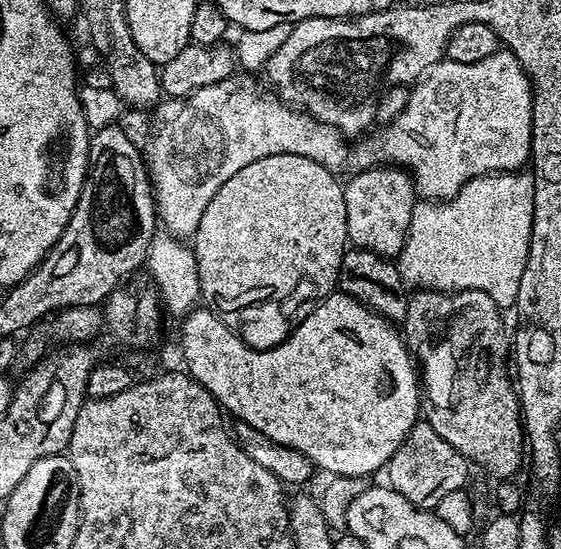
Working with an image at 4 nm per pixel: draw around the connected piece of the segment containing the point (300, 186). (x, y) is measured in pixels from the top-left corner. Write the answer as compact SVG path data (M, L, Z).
M288 153L269 155L265 159L257 159L253 163L249 163L249 167L241 167L241 171L237 171L237 175L233 175L233 179L229 179L222 185L217 191L217 195L213 195L213 199L209 199L209 207L205 207L205 215L201 215L199 226L193 238L197 271L199 272L199 292L202 300L214 312L218 313L220 319L250 349L272 349L275 345L279 345L291 334L292 329L299 326L295 322L295 317L304 321L319 306L319 302L325 300L330 293L336 292L341 259L349 248L349 242L347 240L347 216L345 215L343 185L335 177L338 176L332 170L326 169L324 165L308 157L289 155Z

